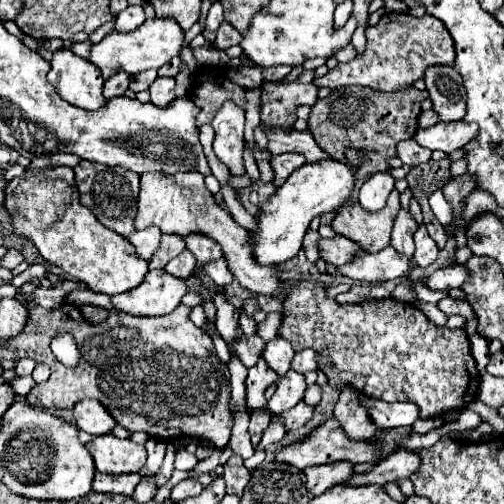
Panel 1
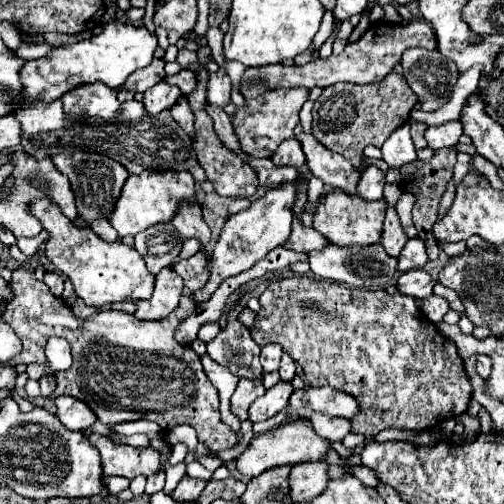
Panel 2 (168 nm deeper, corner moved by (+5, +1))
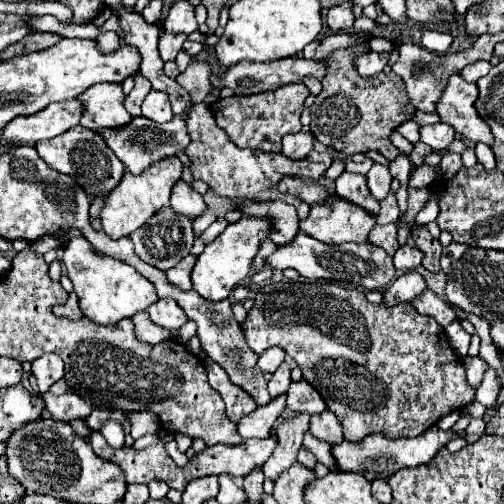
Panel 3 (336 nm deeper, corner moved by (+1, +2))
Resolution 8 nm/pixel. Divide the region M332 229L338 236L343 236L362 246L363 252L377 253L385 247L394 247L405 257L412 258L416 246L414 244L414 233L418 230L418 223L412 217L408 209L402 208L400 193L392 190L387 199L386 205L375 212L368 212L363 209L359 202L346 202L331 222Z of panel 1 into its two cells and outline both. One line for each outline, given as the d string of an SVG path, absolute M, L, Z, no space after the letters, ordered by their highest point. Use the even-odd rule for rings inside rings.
M394 189L380 211L368 212L359 202L346 202L331 226L338 236L359 243L363 252L377 253L390 246L394 220L401 209L400 193Z
M401 209L394 220L390 246L405 257L412 258L416 246L414 233L418 230L418 223L412 217L408 209Z

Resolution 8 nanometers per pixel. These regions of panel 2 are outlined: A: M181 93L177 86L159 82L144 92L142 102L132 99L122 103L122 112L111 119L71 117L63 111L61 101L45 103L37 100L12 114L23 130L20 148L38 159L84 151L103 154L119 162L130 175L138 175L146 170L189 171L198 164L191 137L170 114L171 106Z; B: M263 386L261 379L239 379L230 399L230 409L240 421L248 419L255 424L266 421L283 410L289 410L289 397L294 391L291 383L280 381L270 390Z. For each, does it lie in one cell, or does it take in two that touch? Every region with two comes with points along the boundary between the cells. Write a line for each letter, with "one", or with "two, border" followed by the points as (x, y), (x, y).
A: two, border (142, 102), (144, 109), (154, 115), (163, 109), (169, 109)
B: two, border (266, 391), (248, 408), (248, 418)

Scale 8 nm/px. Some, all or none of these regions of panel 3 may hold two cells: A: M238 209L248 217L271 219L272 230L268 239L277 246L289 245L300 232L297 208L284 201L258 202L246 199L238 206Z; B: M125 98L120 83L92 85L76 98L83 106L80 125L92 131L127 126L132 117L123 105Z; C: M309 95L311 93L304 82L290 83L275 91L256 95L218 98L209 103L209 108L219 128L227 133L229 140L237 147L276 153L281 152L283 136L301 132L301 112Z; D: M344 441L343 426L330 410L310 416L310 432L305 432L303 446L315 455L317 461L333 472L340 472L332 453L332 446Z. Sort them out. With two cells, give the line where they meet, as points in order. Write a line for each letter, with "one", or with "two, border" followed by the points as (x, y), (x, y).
A: one
B: one
C: one
D: two, border (309, 432), (320, 440), (332, 445)

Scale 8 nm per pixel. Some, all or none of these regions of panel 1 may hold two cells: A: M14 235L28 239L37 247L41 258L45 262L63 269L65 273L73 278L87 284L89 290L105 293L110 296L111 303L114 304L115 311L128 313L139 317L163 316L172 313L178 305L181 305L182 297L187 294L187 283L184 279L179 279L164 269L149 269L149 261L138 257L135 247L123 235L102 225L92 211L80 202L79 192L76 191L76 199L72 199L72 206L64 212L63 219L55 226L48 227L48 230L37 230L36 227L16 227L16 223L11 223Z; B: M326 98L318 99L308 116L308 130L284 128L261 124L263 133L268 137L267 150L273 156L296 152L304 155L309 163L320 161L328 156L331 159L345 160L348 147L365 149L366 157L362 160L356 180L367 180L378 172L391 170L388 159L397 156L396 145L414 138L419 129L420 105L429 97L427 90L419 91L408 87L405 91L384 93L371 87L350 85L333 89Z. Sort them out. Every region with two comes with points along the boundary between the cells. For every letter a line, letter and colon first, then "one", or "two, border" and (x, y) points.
A: two, border (149, 269), (136, 286), (110, 296)
B: two, border (308, 130), (315, 143), (329, 155)

